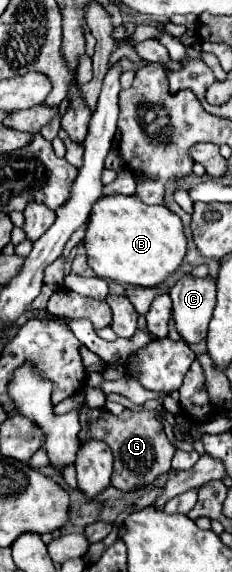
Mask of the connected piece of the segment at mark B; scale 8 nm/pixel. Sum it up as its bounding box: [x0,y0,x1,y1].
[83,194,187,286]

